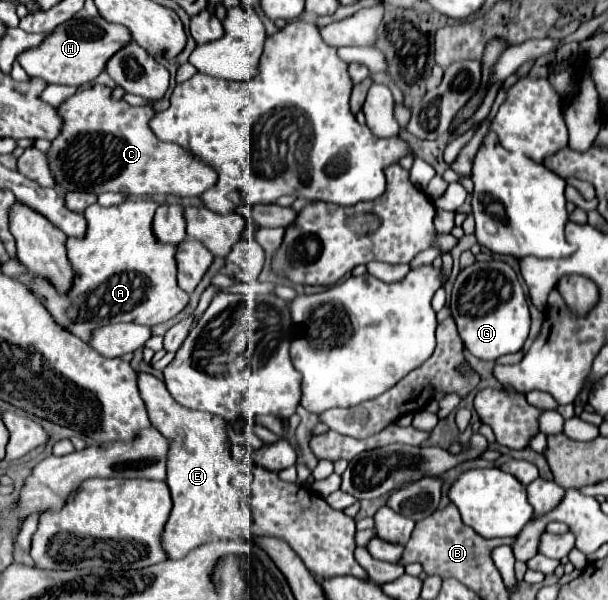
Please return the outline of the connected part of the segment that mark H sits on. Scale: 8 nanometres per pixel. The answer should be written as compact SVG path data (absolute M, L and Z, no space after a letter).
M72 17L66 23L58 25L40 45L22 51L16 57L16 61L22 65L22 69L30 77L40 77L46 83L80 87L80 85L92 83L100 75L100 71L104 71L106 61L118 49L122 49L130 39L132 37L128 29L120 25L112 25L102 17L92 17L92 19Z

